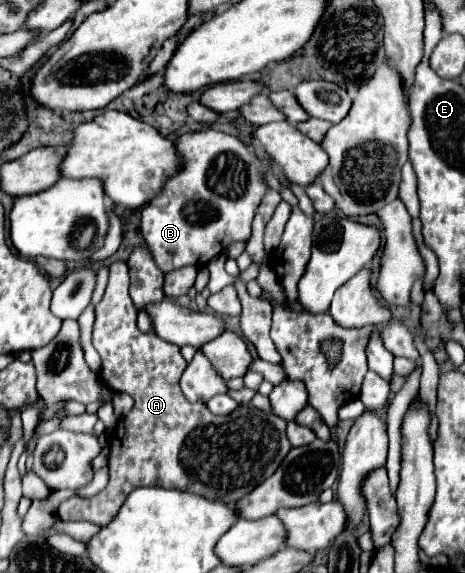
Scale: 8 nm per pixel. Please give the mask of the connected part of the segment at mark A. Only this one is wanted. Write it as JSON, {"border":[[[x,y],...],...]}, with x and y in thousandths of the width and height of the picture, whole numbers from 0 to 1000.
{"border":[[[260,454],[234,464],[226,517],[204,534],[200,604],[222,632],[217,667],[243,684],[277,688],[290,709],[256,733],[243,768],[234,768],[239,834],[230,852],[200,869],[153,866],[131,876],[131,908],[230,914],[277,859],[299,848],[381,852],[445,873],[505,880],[574,838],[617,796],[626,782],[613,761],[617,736],[587,719],[540,712],[535,726],[535,709],[514,709],[505,723],[462,726],[437,702],[411,705],[389,691],[385,660],[402,632],[385,618],[385,604],[355,600],[338,583],[295,572],[295,538],[277,520],[277,468]]]}

